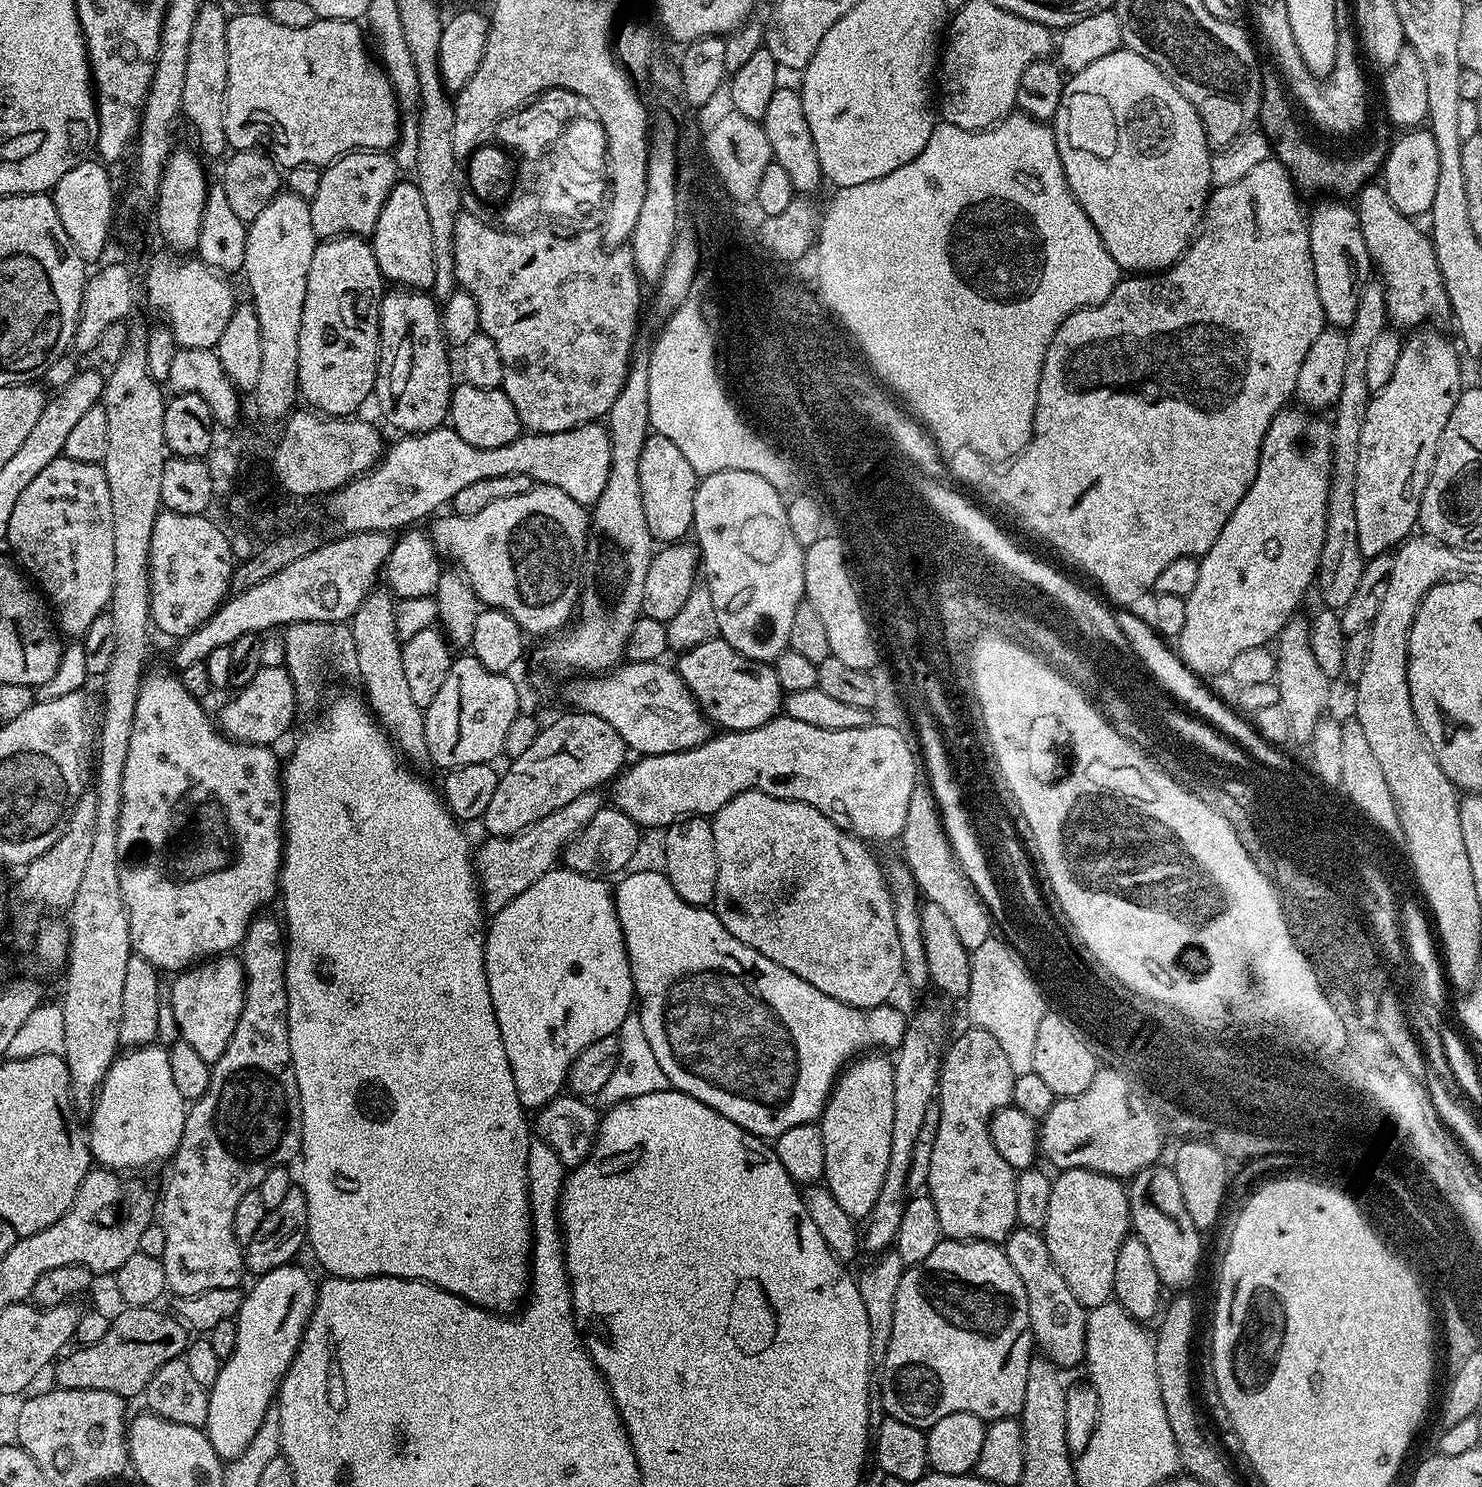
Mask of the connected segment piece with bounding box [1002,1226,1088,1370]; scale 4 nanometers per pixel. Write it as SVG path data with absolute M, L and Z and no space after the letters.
M1017 1226L1003 1241L1002 1247L1006 1258L1010 1258L1010 1266L1014 1266L1018 1278L1022 1278L1022 1286L1026 1286L1026 1302L1035 1347L1061 1370L1076 1368L1079 1364L1081 1367L1085 1363L1088 1312L1078 1302L1078 1298L1070 1294L1066 1278L1058 1274L1058 1266L1054 1266L1054 1258L1050 1258L1050 1250L1043 1235L1037 1229Z

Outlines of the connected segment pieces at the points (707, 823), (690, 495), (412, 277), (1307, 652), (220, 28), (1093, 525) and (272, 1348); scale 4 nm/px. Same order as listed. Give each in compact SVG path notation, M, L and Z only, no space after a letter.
M689 816L669 824L664 836L663 871L677 894L686 902L708 906L715 901L718 882L718 850L714 850L714 830L711 819Z
M649 434L642 446L638 478L642 486L642 510L646 513L646 526L650 526L653 541L664 546L683 541L687 537L684 535L692 532L698 483L698 474L694 466L686 462L686 454L682 454L682 450L678 450L670 438Z
M398 182L394 190L386 198L386 206L382 206L382 214L378 214L378 222L370 237L374 250L374 258L378 262L378 270L389 285L399 286L404 290L428 290L434 282L434 250L430 243L430 221L426 215L426 206L422 203L422 190L414 182Z
M1293 618L1282 626L1280 635L1274 641L1274 651L1276 653L1276 678L1275 683L1278 686L1280 695L1280 705L1282 710L1286 710L1286 718L1290 722L1290 737L1293 741L1304 740L1311 741L1314 734L1314 728L1325 715L1324 707L1328 704L1328 684L1330 677L1322 674L1322 666L1318 666L1318 661L1314 659L1314 650L1310 646L1310 624L1307 619Z
M205 2L198 10L198 18L194 18L194 30L190 33L190 54L186 54L186 86L182 86L180 111L183 119L188 119L188 124L196 135L195 147L205 157L206 155L223 157L226 152L224 95L228 73L226 61L229 59L229 55L226 54L229 19L229 13L224 13L218 5Z
M1275 158L1258 162L1258 166L1254 166L1254 170L1250 170L1250 174L1246 174L1246 178L1238 178L1238 182L1230 182L1230 186L1216 188L1209 195L1208 207L1204 209L1204 219L1192 243L1188 245L1188 249L1180 255L1180 259L1176 263L1155 274L1125 275L1114 286L1111 294L1100 304L1095 304L1093 308L1079 308L1076 312L1069 314L1066 322L1062 322L1062 326L1058 326L1054 338L1046 350L1046 358L1042 362L1042 374L1038 382L1038 402L1034 410L1032 436L1025 448L1017 456L1012 457L1010 463L1005 467L1009 468L1001 474L1000 481L996 484L996 492L1000 495L1001 502L1034 535L1041 536L1044 540L1049 540L1062 555L1069 556L1086 575L1093 576L1100 583L1101 590L1113 600L1108 599L1113 605L1134 605L1132 603L1135 600L1140 600L1147 594L1148 588L1150 592L1150 589L1156 583L1158 574L1162 574L1162 570L1166 570L1166 566L1170 566L1170 562L1174 562L1176 558L1182 558L1183 556L1203 558L1210 550L1210 546L1214 546L1214 542L1218 542L1218 534L1222 534L1222 526L1226 526L1230 514L1234 514L1234 506L1238 506L1238 502L1242 502L1246 490L1250 490L1250 486L1254 482L1254 474L1258 474L1258 458L1262 450L1262 442L1266 438L1266 430L1272 425L1273 418L1293 399L1298 380L1298 370L1302 368L1302 358L1306 358L1306 350L1310 350L1310 346L1314 346L1314 338L1318 338L1318 334L1324 332L1326 321L1322 310L1322 302L1318 302L1318 286L1314 282L1314 262L1310 258L1308 220L1306 219L1306 212L1300 209L1296 196L1298 197L1298 189L1292 183L1292 176L1286 170L1286 166L1282 166L1282 162L1278 162Z
M296 1262L283 1264L278 1270L270 1270L259 1277L256 1285L244 1292L240 1312L234 1317L234 1350L221 1363L218 1382L214 1382L208 1393L208 1417L204 1423L210 1446L214 1446L225 1462L238 1458L242 1450L250 1446L254 1434L258 1434L258 1426L262 1426L266 1410L273 1407L280 1383L300 1349L304 1327L316 1305L318 1284L298 1265Z

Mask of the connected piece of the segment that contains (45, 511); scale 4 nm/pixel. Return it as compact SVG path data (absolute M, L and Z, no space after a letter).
M67 458L50 462L50 466L22 490L10 514L6 544L16 551L19 567L46 597L59 631L68 638L84 637L94 618L109 611L114 590L114 514L110 510L110 486L103 467Z

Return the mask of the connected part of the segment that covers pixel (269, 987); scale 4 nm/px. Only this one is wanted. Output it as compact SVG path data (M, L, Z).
M258 914L250 922L250 926L244 935L244 941L240 943L238 949L238 959L244 965L244 1001L242 1002L242 1012L238 1014L238 1024L234 1026L234 1034L216 1063L211 1065L208 1074L208 1085L206 1094L198 1098L187 1109L184 1118L184 1129L180 1145L176 1148L168 1168L168 1181L164 1184L164 1193L158 1196L158 1223L166 1234L166 1250L162 1250L160 1261L166 1270L167 1291L173 1292L179 1298L189 1296L201 1296L206 1294L206 1290L226 1290L227 1288L240 1288L240 1279L246 1276L244 1266L244 1248L240 1240L234 1234L234 1210L238 1210L238 1202L242 1202L242 1194L257 1191L266 1178L266 1174L272 1168L287 1165L287 1160L295 1161L300 1154L300 1139L302 1138L302 1106L300 1105L300 1095L298 1094L298 1082L292 1069L292 1059L290 1058L290 1038L288 1037L288 999L286 998L286 978L284 977L284 963L286 962L286 937L282 931L282 924L279 919L268 914Z

